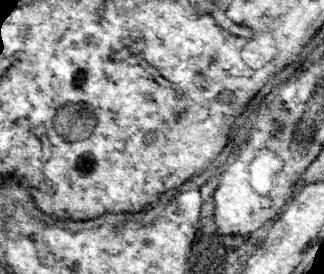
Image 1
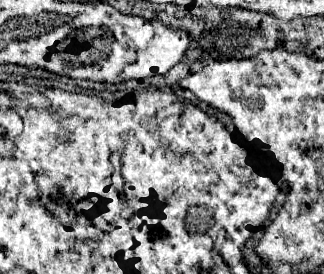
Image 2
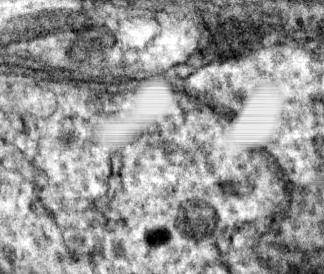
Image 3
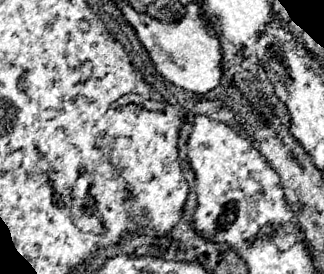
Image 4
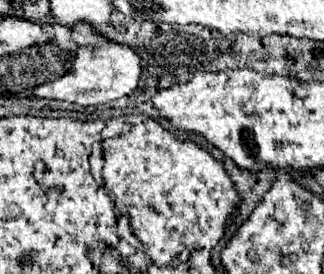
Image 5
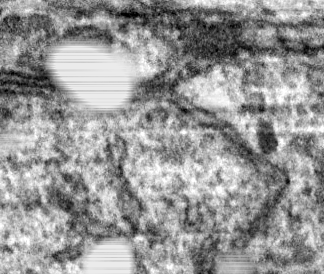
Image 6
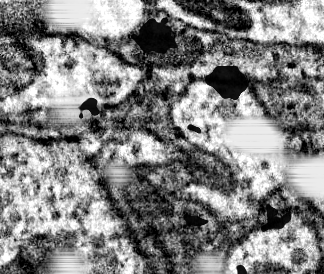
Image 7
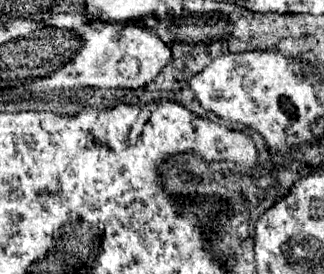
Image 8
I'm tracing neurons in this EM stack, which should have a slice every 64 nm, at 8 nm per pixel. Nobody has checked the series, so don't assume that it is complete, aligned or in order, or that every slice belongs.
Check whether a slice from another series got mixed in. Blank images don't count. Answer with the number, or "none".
none

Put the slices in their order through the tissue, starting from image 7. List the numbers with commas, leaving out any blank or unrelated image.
7, 8, 4, 5, 6, 2, 3, 1

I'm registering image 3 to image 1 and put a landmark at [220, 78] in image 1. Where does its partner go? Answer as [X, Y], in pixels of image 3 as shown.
[81, 120]

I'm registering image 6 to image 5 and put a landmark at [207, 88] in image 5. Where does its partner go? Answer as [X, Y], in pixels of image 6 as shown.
[226, 81]

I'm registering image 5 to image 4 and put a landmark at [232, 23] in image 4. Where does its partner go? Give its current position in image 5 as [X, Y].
[95, 22]

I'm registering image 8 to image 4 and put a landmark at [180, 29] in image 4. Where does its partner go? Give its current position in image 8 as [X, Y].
[110, 41]

